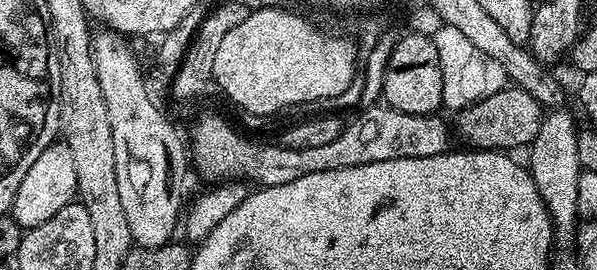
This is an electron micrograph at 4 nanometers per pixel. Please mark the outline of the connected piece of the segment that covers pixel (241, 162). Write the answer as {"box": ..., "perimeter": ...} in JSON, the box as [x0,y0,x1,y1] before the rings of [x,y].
{"box":[191,103,451,187],"perimeter":[[[378,103],[372,108],[362,108],[360,110],[361,114],[352,122],[351,120],[346,124],[345,130],[339,135],[339,139],[334,139],[331,143],[322,145],[320,147],[303,147],[302,149],[288,149],[286,145],[280,143],[274,143],[274,145],[260,145],[257,141],[248,141],[244,137],[246,134],[244,132],[236,133],[227,122],[221,117],[216,117],[215,114],[209,113],[206,117],[201,117],[197,121],[197,126],[193,129],[193,145],[191,141],[191,157],[195,162],[195,169],[202,173],[207,180],[211,181],[209,183],[245,183],[249,181],[257,181],[258,186],[264,187],[267,185],[282,185],[283,183],[291,183],[295,179],[303,179],[303,175],[311,175],[315,171],[339,171],[343,167],[359,167],[363,163],[383,163],[387,159],[427,159],[431,155],[439,155],[440,153],[450,152],[451,145],[449,145],[449,137],[451,141],[451,129],[445,126],[445,121],[441,118],[441,115],[434,115],[428,113],[427,115],[407,115],[407,111],[399,111],[398,109],[390,109],[388,105],[384,103]]]}

